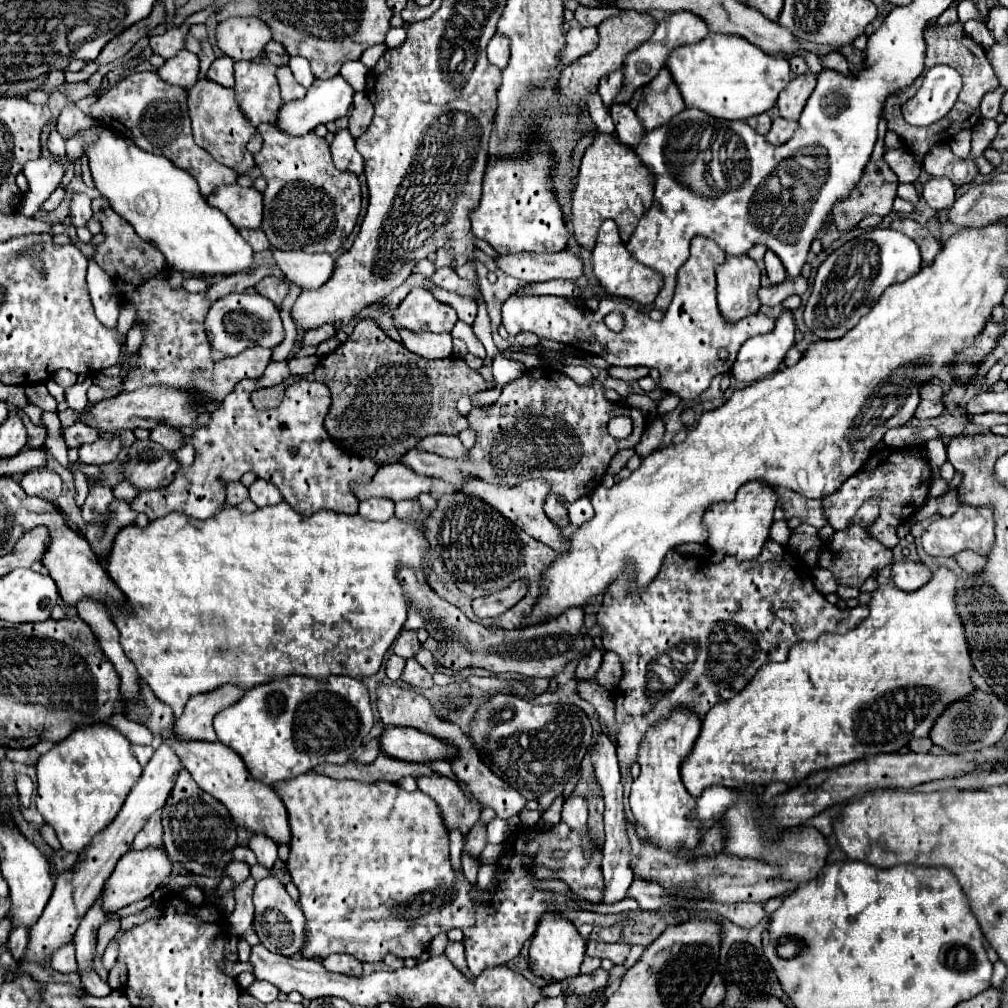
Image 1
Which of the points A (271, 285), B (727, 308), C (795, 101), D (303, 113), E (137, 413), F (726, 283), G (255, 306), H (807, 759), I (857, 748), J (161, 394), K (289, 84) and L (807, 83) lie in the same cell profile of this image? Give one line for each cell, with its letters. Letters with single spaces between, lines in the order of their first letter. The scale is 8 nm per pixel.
A
B F
C L
D
E J
G
H I
K

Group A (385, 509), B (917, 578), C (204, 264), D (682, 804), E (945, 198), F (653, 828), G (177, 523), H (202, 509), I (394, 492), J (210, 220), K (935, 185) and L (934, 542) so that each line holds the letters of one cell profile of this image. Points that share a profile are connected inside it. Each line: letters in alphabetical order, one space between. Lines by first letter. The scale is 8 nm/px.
A
B
C J
D F
E K
G
H
I
L

